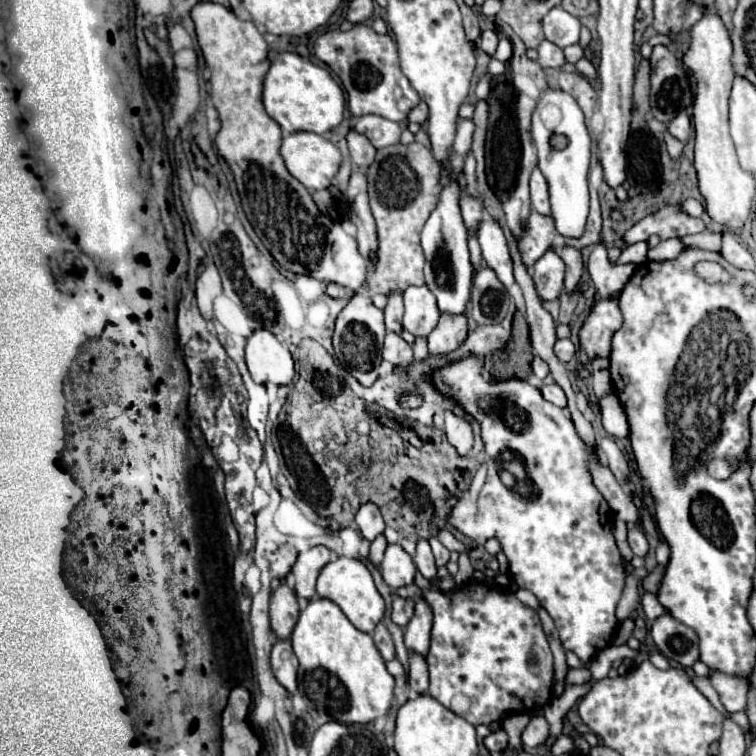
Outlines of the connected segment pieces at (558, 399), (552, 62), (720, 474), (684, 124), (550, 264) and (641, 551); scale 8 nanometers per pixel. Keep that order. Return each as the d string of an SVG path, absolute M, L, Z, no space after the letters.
M552 383L552 385L542 385L540 391L542 391L542 397L544 397L546 401L550 401L550 403L554 403L554 405L558 405L558 407L566 407L566 395L564 395L564 391L562 391L556 383Z
M542 41L538 47L538 63L544 69L558 69L566 63L566 57L564 57L564 51L560 47L556 47L554 43Z
M720 459L708 461L706 465L708 465L708 473L710 473L712 477L716 477L716 479L728 479L728 477L730 477L730 473L734 471L730 463L726 463L726 461L720 461Z
M678 113L678 117L674 117L674 121L668 123L668 129L670 129L670 133L672 133L676 139L680 139L682 143L686 143L688 137L690 137L690 131L692 131L690 117L688 117L686 113Z
M548 249L534 263L534 281L540 299L554 301L564 289L564 261L554 249Z
M628 529L628 543L630 543L634 555L644 557L648 553L648 541L640 529Z

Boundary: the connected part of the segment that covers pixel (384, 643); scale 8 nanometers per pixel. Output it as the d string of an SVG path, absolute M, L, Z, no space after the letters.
M378 623L372 637L374 637L374 643L376 643L378 651L382 653L384 661L392 661L394 659L394 641L392 641L392 635L386 629L386 625L384 623Z

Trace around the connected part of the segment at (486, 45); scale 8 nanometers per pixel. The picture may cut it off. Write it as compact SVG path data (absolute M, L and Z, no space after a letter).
M486 29L486 31L482 31L482 33L480 33L478 47L480 47L482 51L486 51L490 57L496 53L496 45L498 45L498 35L496 35L496 31Z

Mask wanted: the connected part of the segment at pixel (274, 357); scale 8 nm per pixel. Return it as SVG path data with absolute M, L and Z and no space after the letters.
M266 329L254 331L246 343L246 365L256 383L290 385L294 359L290 351Z

